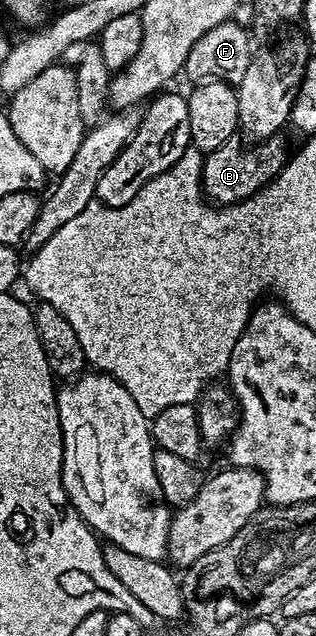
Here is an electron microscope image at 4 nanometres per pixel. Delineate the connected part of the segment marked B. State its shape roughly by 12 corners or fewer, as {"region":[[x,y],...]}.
{"region":[[281,137],[227,144],[202,164],[202,192],[233,206],[286,167]]}

